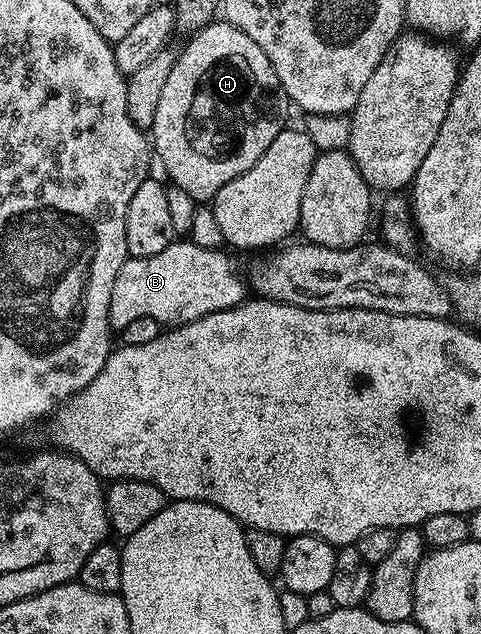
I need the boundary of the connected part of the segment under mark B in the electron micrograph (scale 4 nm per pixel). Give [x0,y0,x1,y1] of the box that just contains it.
[111,241,248,329]

